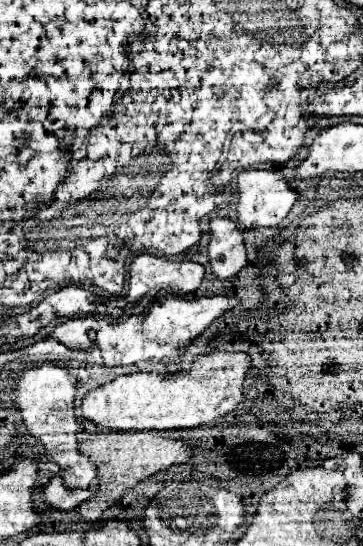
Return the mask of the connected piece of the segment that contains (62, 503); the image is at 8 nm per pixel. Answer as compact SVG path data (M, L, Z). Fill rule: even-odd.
M54 476L46 486L44 486L44 498L48 504L52 504L58 510L74 510L82 502L90 500L94 496L94 490L72 490L64 486L64 480L60 476Z

